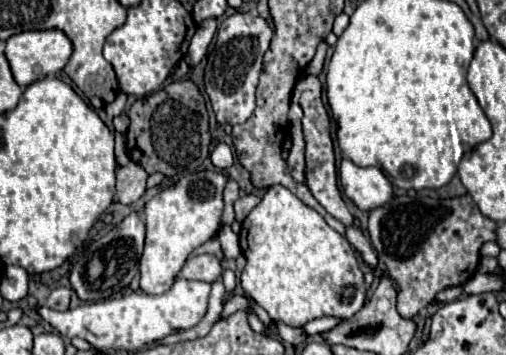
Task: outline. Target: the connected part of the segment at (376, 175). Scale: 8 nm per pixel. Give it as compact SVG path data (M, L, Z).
M343 159L339 167L339 181L343 193L361 211L381 207L393 197L393 185L379 167L359 167L351 159Z

